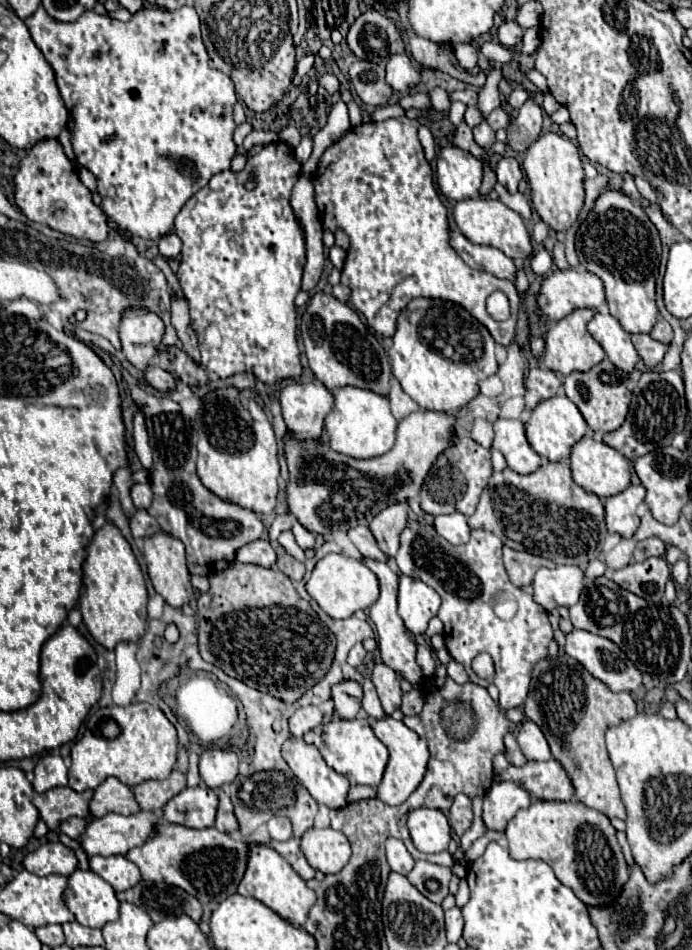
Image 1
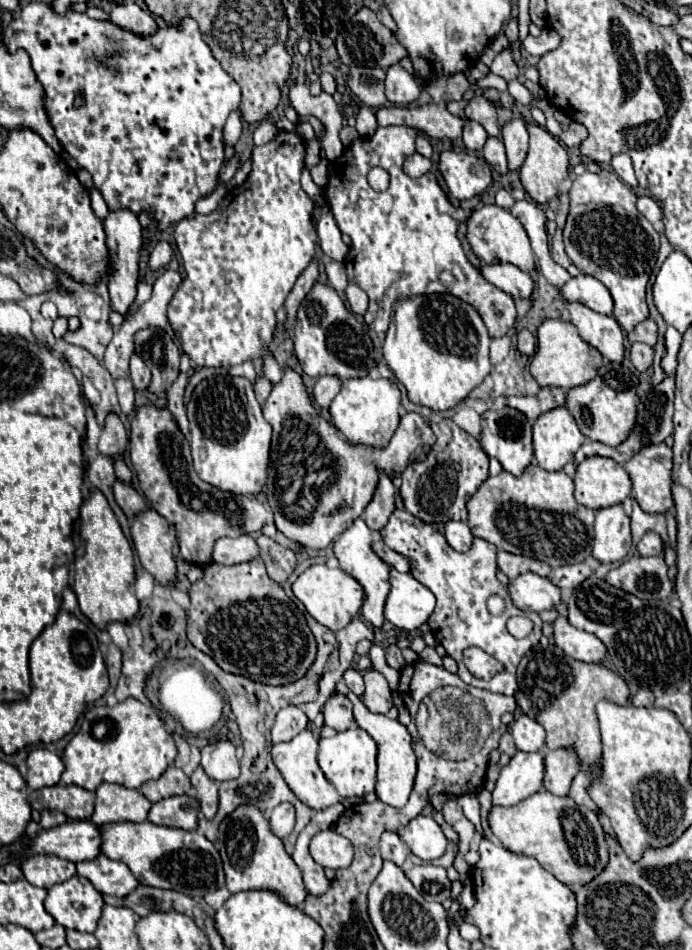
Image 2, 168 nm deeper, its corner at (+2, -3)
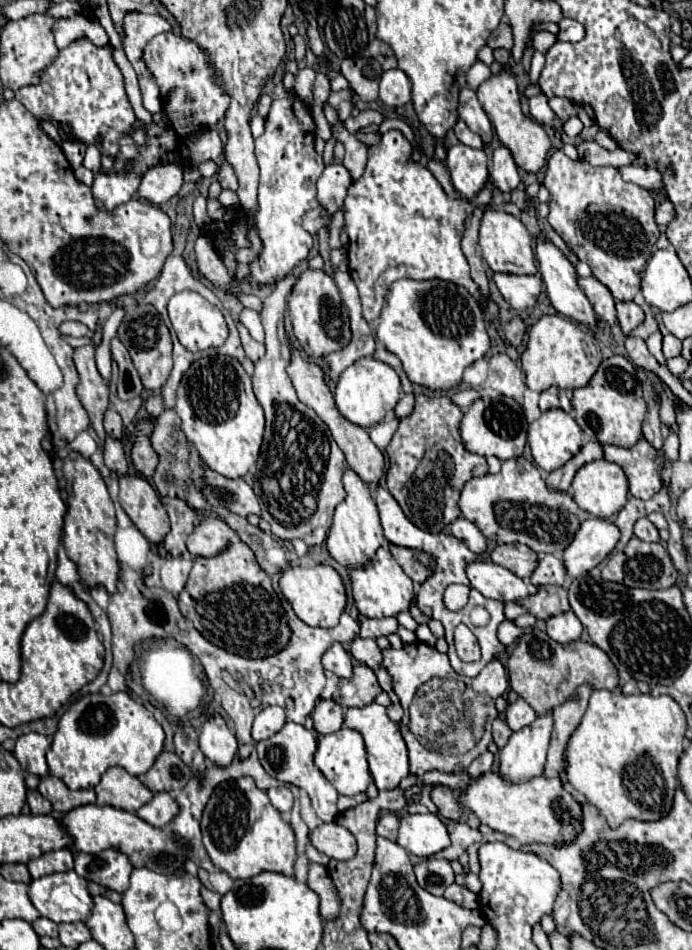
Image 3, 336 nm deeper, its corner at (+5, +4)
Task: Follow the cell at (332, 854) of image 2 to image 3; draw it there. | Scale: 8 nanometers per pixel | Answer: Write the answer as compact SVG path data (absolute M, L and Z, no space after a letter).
M321 823L309 831L309 843L331 859L345 861L357 853L357 841L349 829L337 823Z

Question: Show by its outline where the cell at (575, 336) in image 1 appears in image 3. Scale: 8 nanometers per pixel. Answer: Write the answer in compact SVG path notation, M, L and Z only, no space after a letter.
M543 315L529 329L529 343L521 355L521 367L527 377L527 387L533 391L545 391L549 387L577 389L585 387L601 363L601 351L595 337L579 323L563 315Z

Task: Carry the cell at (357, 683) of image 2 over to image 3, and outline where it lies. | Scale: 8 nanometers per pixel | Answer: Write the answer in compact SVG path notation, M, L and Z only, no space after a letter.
M335 643L333 647L329 647L329 651L323 655L323 667L331 673L335 673L337 677L349 679L353 677L353 665L351 665L351 655L347 653L347 649L339 643Z

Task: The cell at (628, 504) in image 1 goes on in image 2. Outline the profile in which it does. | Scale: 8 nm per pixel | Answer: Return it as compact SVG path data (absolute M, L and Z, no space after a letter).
M622 506L602 508L596 512L594 520L594 540L592 540L592 558L600 564L622 560L632 544L630 536L630 518L624 514Z

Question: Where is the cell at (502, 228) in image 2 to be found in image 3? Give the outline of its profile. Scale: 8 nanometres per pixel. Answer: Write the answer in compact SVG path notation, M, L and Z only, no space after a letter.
M485 209L479 227L479 249L481 257L493 271L505 271L515 275L529 275L537 273L535 267L535 253L533 253L533 239L521 219L501 211L501 209Z

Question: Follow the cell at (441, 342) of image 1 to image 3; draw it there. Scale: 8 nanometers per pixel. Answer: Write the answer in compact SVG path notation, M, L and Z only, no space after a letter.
M395 281L385 297L377 339L385 349L399 357L409 381L431 389L451 391L461 385L463 371L489 351L489 335L477 301L451 281Z

